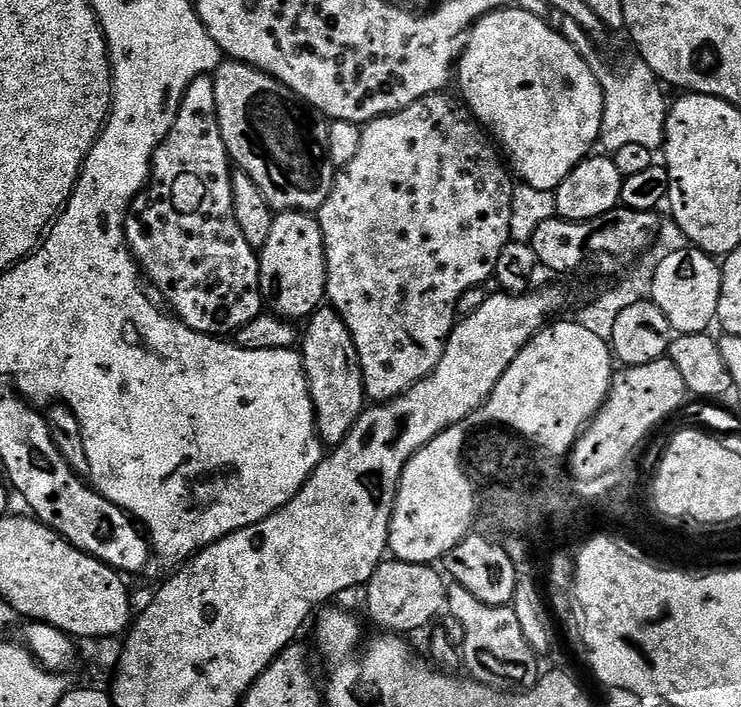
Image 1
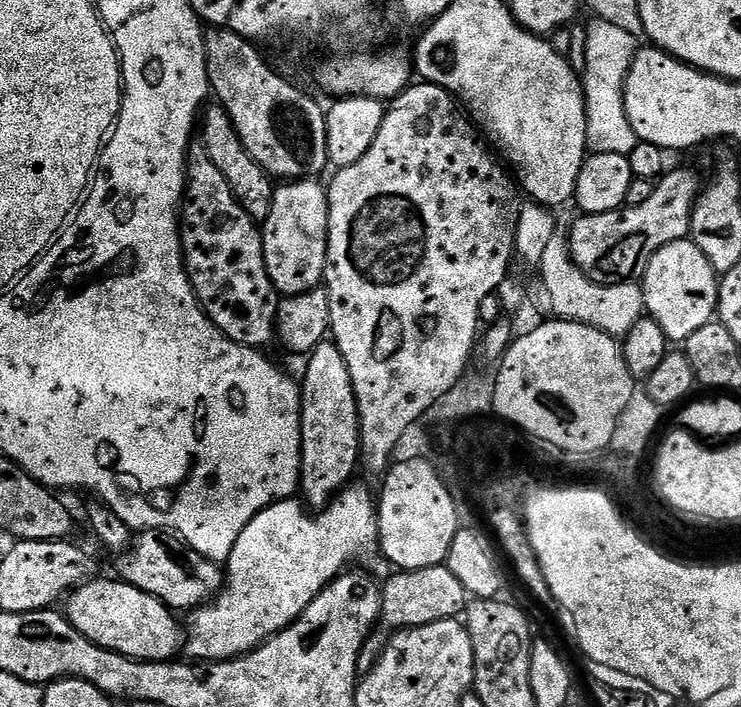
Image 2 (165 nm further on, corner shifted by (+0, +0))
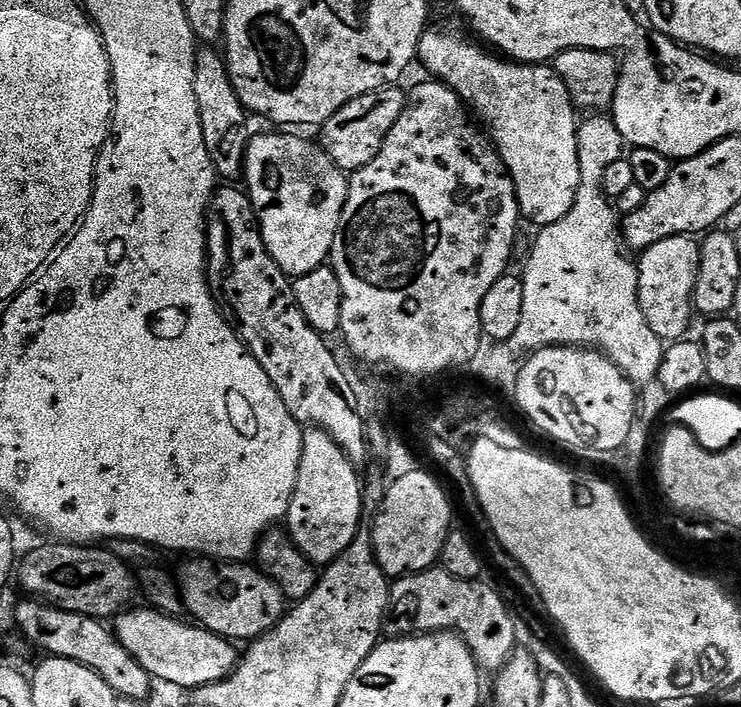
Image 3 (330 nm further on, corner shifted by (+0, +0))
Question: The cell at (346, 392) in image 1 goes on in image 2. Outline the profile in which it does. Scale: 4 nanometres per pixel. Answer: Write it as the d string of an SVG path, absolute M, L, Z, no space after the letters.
M334 342L319 344L307 357L300 390L300 486L309 509L323 510L353 483L360 464L360 415L346 358Z

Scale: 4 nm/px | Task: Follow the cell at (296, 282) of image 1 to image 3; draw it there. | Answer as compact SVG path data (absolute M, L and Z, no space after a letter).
M272 130L265 136L253 135L248 142L244 159L243 183L246 185L248 199L260 223L260 233L264 239L270 258L290 278L305 276L314 270L325 267L332 255L334 238L342 218L342 210L348 197L348 176L325 153L319 143L311 144L300 136L283 136L283 131Z

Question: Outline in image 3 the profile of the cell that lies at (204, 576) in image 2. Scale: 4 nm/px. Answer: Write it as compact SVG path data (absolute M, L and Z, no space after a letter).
M188 558L180 569L175 569L176 585L180 587L180 597L185 611L197 625L209 628L214 634L233 642L251 642L264 636L280 623L286 614L286 597L276 581L259 567L251 568L248 562L221 562L211 558Z

